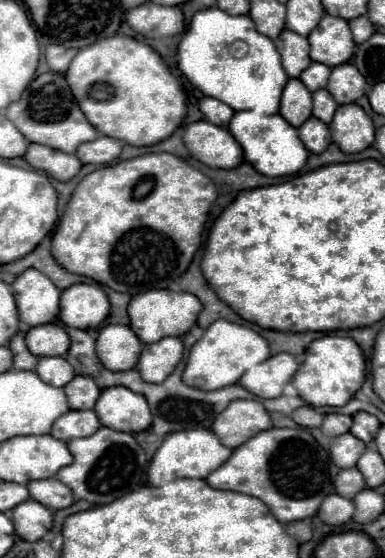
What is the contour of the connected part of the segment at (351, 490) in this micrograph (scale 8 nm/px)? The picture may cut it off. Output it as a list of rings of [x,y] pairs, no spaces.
[[[348,468],[348,470],[340,470],[336,480],[334,480],[336,492],[344,498],[354,498],[360,490],[366,488],[364,476],[360,474],[358,468]]]

